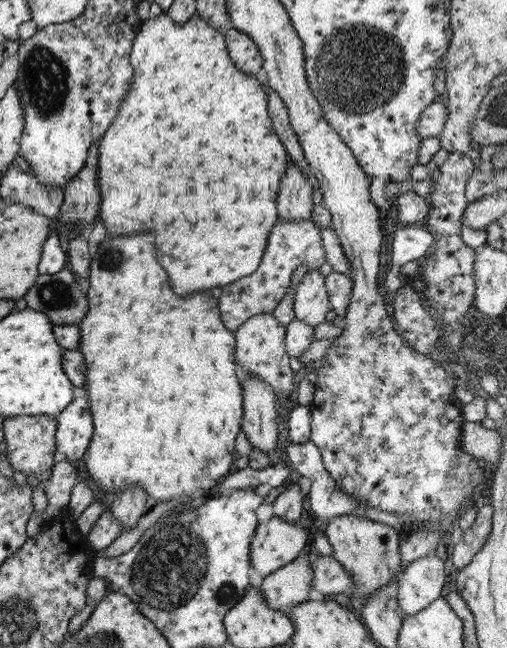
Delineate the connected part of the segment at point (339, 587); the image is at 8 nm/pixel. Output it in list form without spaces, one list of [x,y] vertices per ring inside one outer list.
[[[309,554],[310,565],[313,571],[312,589],[324,596],[340,592],[351,592],[354,582],[348,572],[333,558],[320,556],[315,559]]]

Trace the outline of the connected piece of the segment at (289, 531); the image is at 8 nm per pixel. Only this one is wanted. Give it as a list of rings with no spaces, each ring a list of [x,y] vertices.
[[[277,516],[267,521],[257,523],[249,547],[250,567],[259,574],[267,576],[274,570],[281,568],[284,564],[291,562],[299,553],[307,550],[307,533],[301,525],[288,523]]]

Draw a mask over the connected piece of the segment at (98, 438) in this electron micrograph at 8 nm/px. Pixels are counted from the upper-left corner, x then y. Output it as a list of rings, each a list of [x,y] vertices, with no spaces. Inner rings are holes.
[[[151,232],[137,236],[104,237],[92,251],[84,291],[87,302],[86,315],[76,327],[79,338],[77,350],[82,354],[83,362],[86,364],[86,385],[81,393],[87,398],[93,421],[92,437],[82,457],[85,472],[89,474],[91,482],[103,490],[113,490],[115,493],[127,485],[139,485],[147,493],[150,505],[173,500],[177,508],[184,507],[187,496],[195,490],[204,490],[208,492],[208,496],[212,495],[218,483],[234,469],[234,440],[242,421],[242,386],[235,374],[237,366],[234,363],[233,333],[225,330],[219,320],[217,300],[211,298],[209,291],[189,296],[175,296],[173,290],[169,290],[169,282],[155,258]]]

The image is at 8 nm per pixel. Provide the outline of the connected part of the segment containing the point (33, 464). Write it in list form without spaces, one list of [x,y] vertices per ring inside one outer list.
[[[53,415],[9,417],[2,422],[2,431],[3,441],[6,444],[5,454],[7,454],[12,470],[19,470],[25,476],[33,474],[35,477],[38,474],[49,472],[54,465],[53,454],[56,451],[56,418]]]

